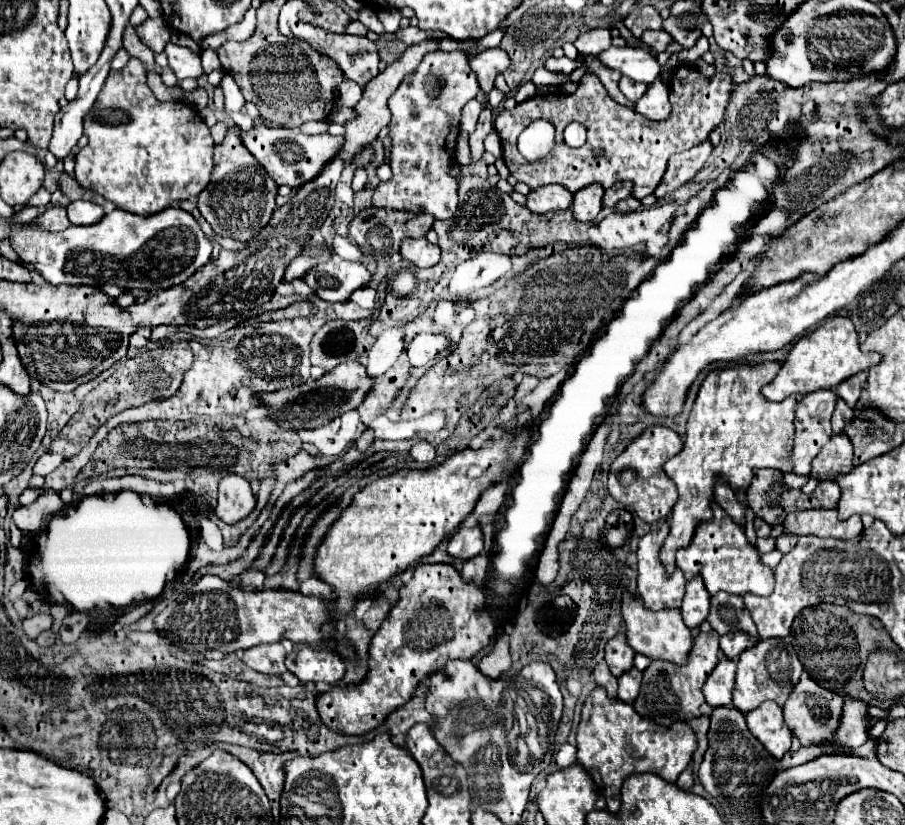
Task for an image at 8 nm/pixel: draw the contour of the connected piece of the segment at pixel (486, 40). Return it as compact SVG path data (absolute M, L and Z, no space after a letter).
M496 28L494 32L490 32L490 34L486 34L484 38L480 38L480 44L484 44L484 48L494 48L494 46L500 44L502 36L504 36L502 28Z

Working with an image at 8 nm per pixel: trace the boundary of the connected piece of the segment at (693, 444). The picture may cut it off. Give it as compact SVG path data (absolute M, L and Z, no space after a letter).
M780 362L734 364L710 370L704 378L696 402L692 406L684 448L664 464L666 474L678 486L678 502L670 514L670 534L662 546L660 560L672 568L674 552L688 546L698 522L710 520L710 500L714 498L714 476L722 474L730 486L748 488L754 468L778 468L790 472L788 452L794 438L794 412L802 396L770 402L762 396L762 388L778 374Z

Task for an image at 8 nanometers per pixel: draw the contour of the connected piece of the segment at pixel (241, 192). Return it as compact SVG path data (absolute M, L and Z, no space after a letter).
M228 130L222 144L214 148L214 170L210 184L198 194L198 210L218 236L230 236L240 242L252 240L272 218L278 186L266 176L254 156L242 146L236 130Z

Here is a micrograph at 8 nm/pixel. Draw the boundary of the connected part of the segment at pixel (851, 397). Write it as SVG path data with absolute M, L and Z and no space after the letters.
M856 374L854 378L850 378L850 382L842 382L842 386L838 386L836 394L838 394L850 408L854 408L854 406L858 404L860 390L866 386L866 376L868 376L868 374Z

